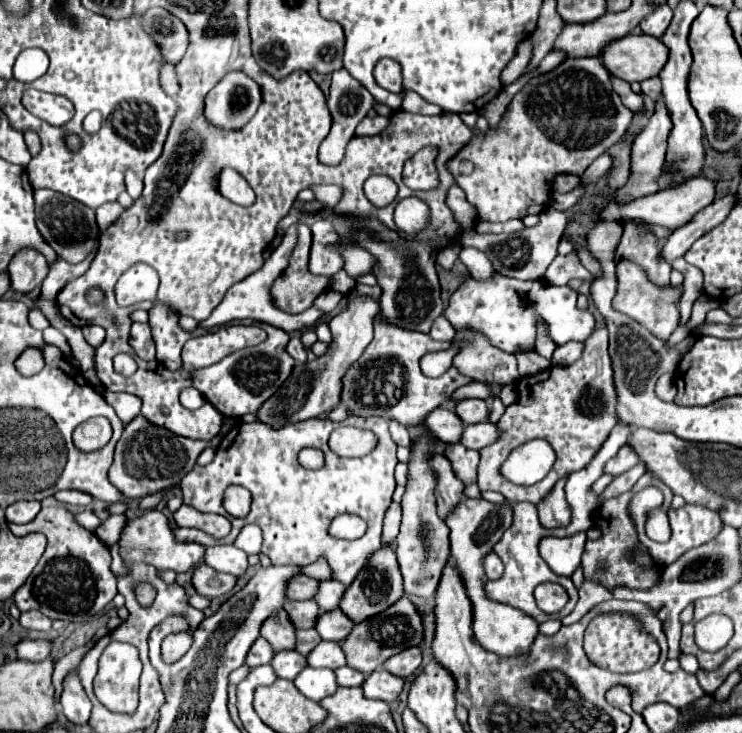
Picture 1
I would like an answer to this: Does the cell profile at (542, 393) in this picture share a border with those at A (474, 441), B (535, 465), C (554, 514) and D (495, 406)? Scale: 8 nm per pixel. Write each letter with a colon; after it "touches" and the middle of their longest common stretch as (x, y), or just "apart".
A: touches (493, 441)
B: touches (518, 446)
C: touches (552, 488)
D: touches (501, 415)

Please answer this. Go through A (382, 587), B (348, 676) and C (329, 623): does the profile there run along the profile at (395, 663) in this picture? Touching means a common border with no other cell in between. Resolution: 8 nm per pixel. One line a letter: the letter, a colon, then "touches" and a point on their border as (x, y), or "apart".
A: apart
B: apart
C: apart

